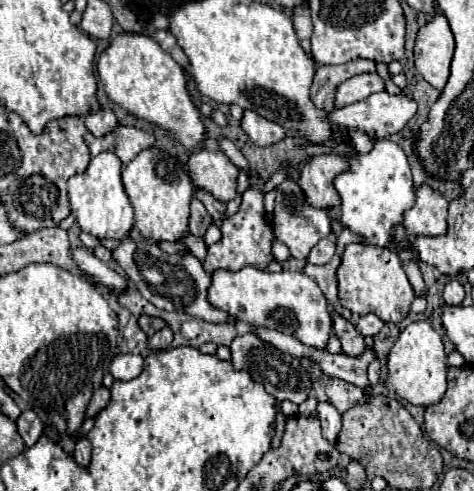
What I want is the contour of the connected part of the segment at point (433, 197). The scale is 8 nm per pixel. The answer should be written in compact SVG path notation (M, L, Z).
M428 185L416 189L416 203L404 213L404 229L412 237L438 237L448 231L448 201Z

